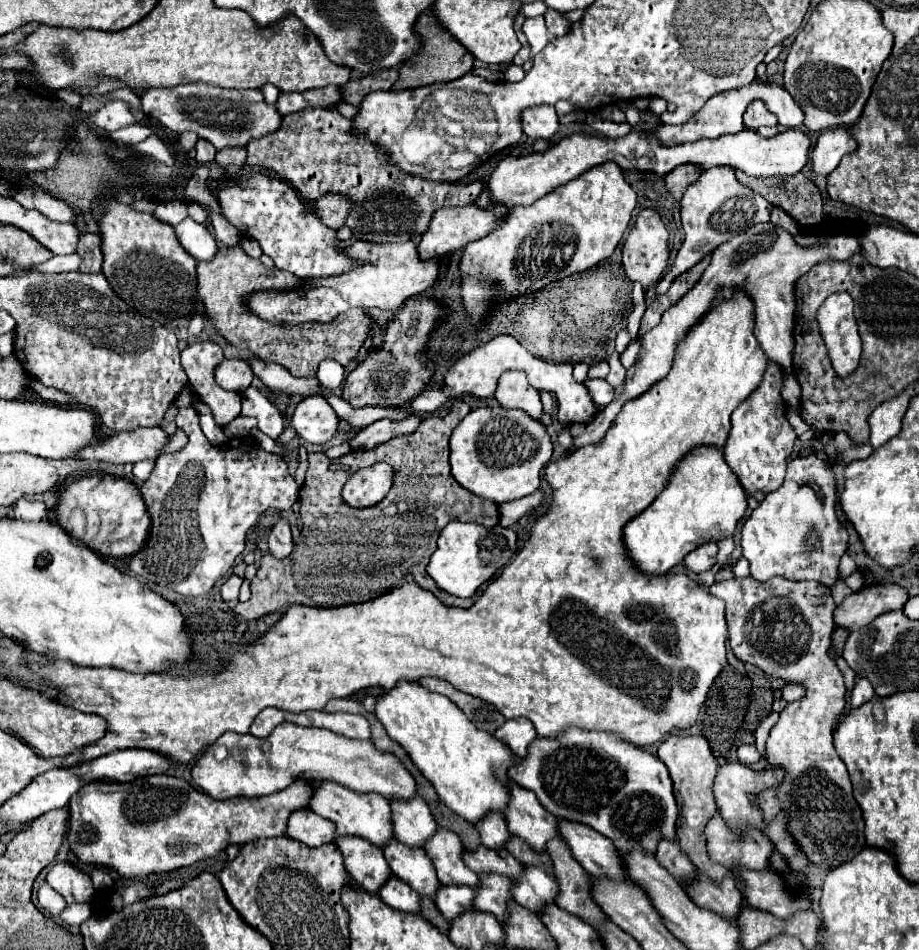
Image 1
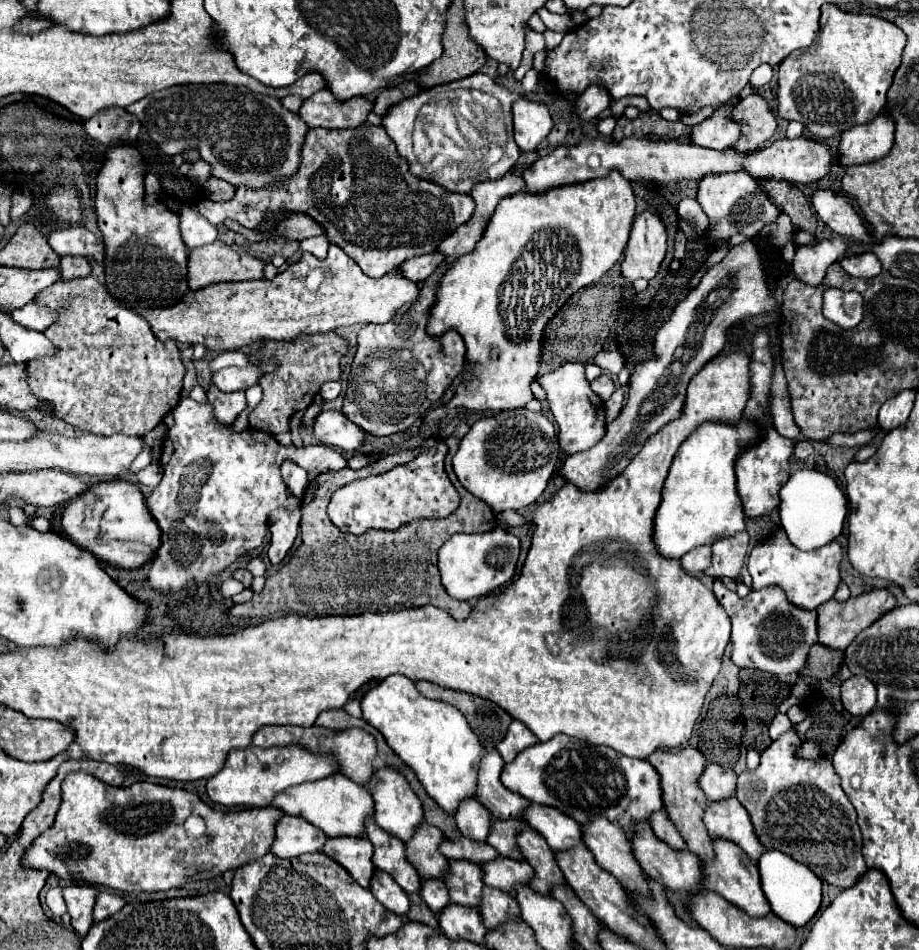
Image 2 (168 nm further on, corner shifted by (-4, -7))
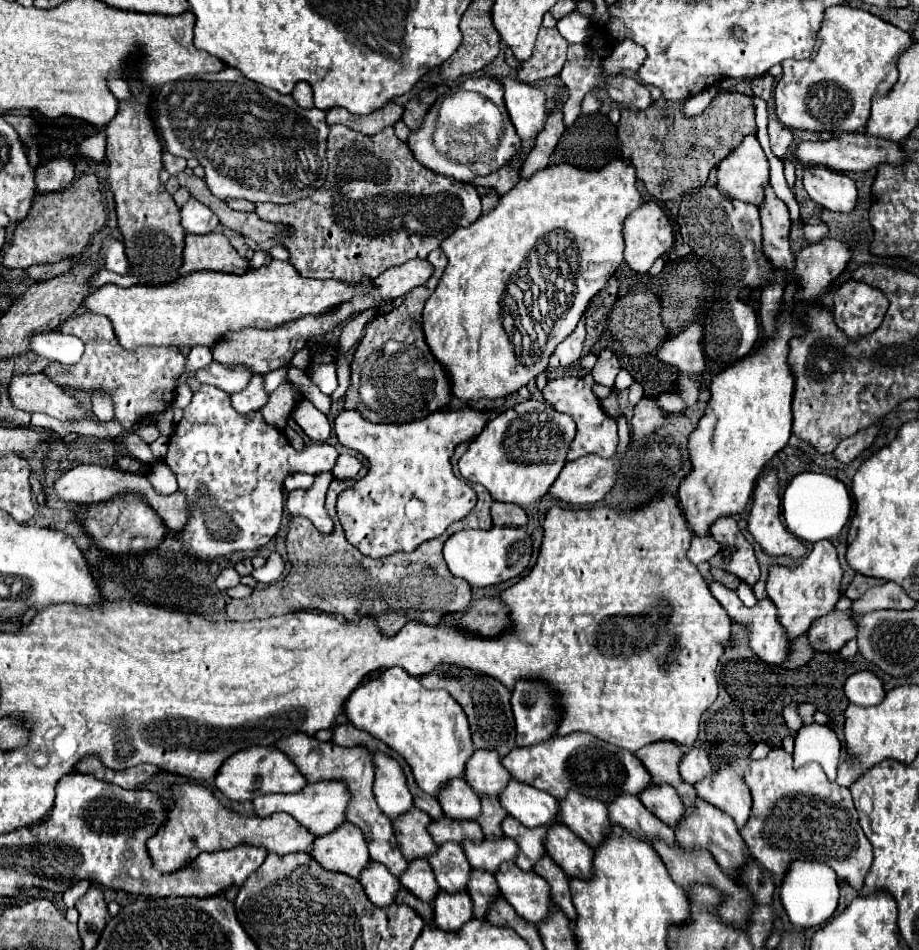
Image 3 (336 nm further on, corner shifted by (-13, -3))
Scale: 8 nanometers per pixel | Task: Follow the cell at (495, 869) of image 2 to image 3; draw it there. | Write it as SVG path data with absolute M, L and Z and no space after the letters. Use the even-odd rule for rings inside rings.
M498 838L498 840L482 840L482 842L464 842L462 850L466 850L466 858L470 866L482 868L488 872L496 872L502 862L514 860L518 846L512 838Z

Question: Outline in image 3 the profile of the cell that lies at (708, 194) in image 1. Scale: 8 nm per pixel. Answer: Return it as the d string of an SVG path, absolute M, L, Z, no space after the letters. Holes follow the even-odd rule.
M752 134L746 136L718 166L718 188L734 200L760 206L768 180L768 160Z

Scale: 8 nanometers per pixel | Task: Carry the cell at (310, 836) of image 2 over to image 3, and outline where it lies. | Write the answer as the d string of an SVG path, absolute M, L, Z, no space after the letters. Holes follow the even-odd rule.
M180 782L172 784L172 802L168 806L166 822L160 826L160 830L148 840L148 852L154 862L154 870L160 874L172 874L174 870L180 870L182 866L188 866L196 860L202 852L218 852L238 846L238 842L248 842L252 846L262 846L266 852L274 854L290 854L290 852L310 852L314 834L300 826L290 814L272 814L268 818L248 818L240 816L226 806L220 804L218 798L212 796L212 792L200 784L192 782Z

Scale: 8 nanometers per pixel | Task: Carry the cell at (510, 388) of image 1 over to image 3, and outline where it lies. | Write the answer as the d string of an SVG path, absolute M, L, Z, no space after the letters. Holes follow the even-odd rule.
M614 160L608 166L604 166L602 170L580 170L570 164L556 164L556 166L548 166L544 170L534 172L530 178L518 180L518 184L510 192L500 196L496 208L482 214L472 226L454 230L454 234L450 234L450 238L446 238L442 242L440 250L446 254L448 266L436 286L436 290L426 300L426 306L422 310L422 330L424 330L426 344L430 346L430 352L434 354L434 358L438 358L438 362L442 362L442 366L448 368L446 372L450 374L452 394L456 398L460 398L460 400L504 398L504 396L518 392L520 386L526 386L542 370L546 370L548 358L552 356L554 348L572 334L578 320L586 312L592 296L606 286L608 278L614 274L614 270L624 260L624 256L622 256L622 252L624 252L622 224L630 212L640 208L640 204L642 204L642 198L640 198L640 192L636 190L636 170L626 160Z

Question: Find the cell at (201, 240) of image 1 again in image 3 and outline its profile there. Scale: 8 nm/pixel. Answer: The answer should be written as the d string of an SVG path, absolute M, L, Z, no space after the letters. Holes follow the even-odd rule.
M192 196L180 208L180 216L182 216L182 228L188 234L210 234L210 232L216 232L220 226L218 216Z

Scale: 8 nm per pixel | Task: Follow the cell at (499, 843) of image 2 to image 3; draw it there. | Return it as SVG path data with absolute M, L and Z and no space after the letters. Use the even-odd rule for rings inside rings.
M480 796L482 802L482 812L478 816L478 824L482 826L482 832L486 838L502 838L504 832L500 828L500 822L504 820L506 812L500 806L498 798L490 798L490 796Z

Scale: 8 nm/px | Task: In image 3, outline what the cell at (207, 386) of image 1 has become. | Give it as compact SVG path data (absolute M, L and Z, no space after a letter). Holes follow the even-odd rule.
M254 374L254 378L250 378L248 386L244 390L232 394L230 398L232 398L234 410L238 410L240 414L260 410L268 402L268 392L264 390L264 378L260 374Z

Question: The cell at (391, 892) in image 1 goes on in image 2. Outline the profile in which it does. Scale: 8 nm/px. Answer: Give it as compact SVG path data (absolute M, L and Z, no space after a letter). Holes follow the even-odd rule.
M375 870L373 880L371 880L371 888L373 896L393 914L397 916L407 916L411 902L405 894L405 890L401 890L401 886L397 886L397 882L393 882L393 878L389 874L385 874L383 870Z

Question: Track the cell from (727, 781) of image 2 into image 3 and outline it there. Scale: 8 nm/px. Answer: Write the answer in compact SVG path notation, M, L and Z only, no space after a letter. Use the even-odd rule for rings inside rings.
M692 748L690 752L686 752L682 756L680 762L680 776L684 782L688 784L696 784L698 780L702 780L706 774L714 772L714 768L710 766L708 754L702 748Z

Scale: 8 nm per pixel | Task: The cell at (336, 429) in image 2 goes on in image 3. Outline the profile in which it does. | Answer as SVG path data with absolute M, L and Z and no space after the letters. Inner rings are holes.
M460 408L452 412L438 410L422 420L404 422L404 424L392 424L392 422L374 424L364 420L356 410L342 410L336 418L336 428L334 428L340 444L358 450L372 464L368 468L368 476L364 476L352 488L344 490L338 496L338 506L336 506L338 518L344 526L348 542L356 546L364 556L384 558L396 552L416 550L422 542L428 542L444 534L444 530L452 522L468 516L476 504L476 492L464 480L454 476L450 456L454 454L454 448L458 444L476 438L484 430L486 422L488 422L488 414L474 408Z

